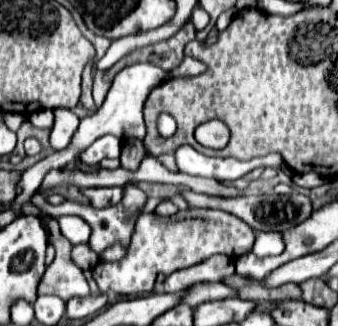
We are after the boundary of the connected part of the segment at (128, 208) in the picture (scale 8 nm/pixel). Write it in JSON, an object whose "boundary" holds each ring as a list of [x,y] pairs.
{"boundary":[[[125,185],[125,197],[119,205],[113,205],[113,207],[105,207],[105,209],[95,209],[91,205],[81,205],[77,201],[63,201],[61,205],[51,205],[46,200],[45,197],[40,193],[35,193],[31,197],[30,201],[40,208],[41,212],[51,217],[57,218],[62,215],[77,215],[77,217],[83,217],[93,233],[91,233],[91,239],[89,239],[89,249],[95,251],[95,253],[101,253],[105,247],[113,245],[115,241],[121,241],[123,245],[129,245],[131,241],[131,233],[133,233],[133,225],[135,225],[135,217],[141,213],[147,197],[141,189],[133,187],[133,185]]]}

